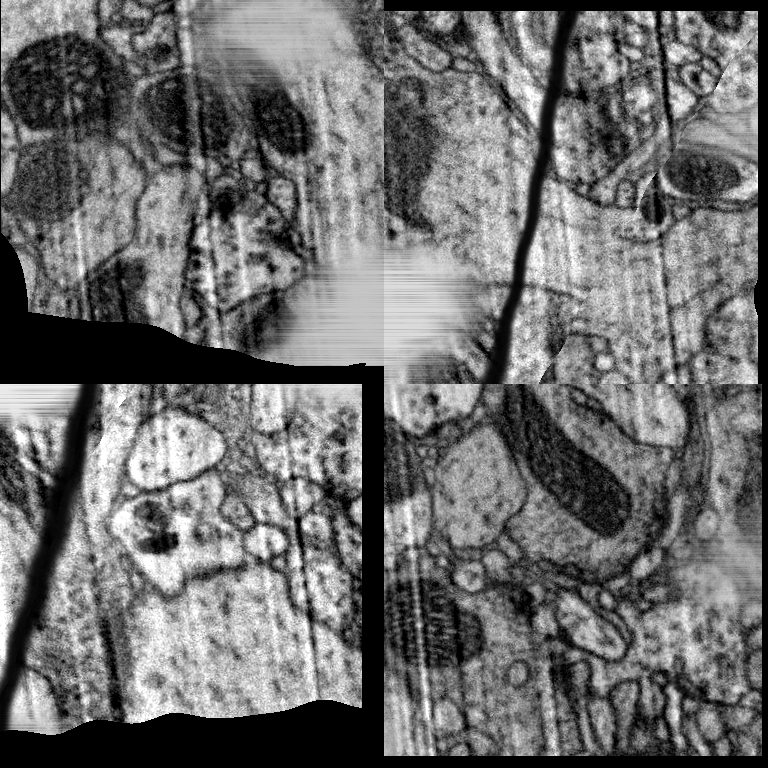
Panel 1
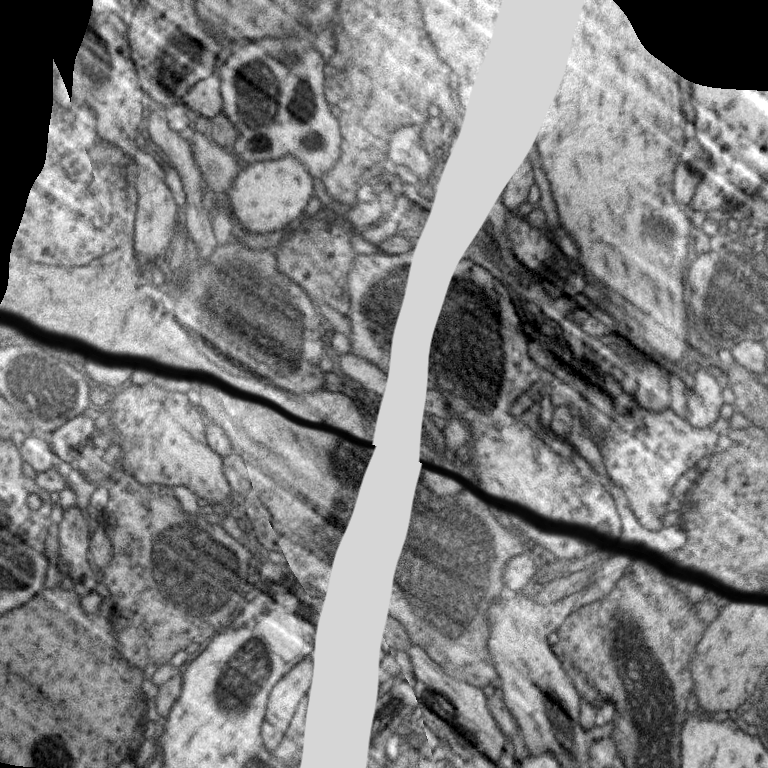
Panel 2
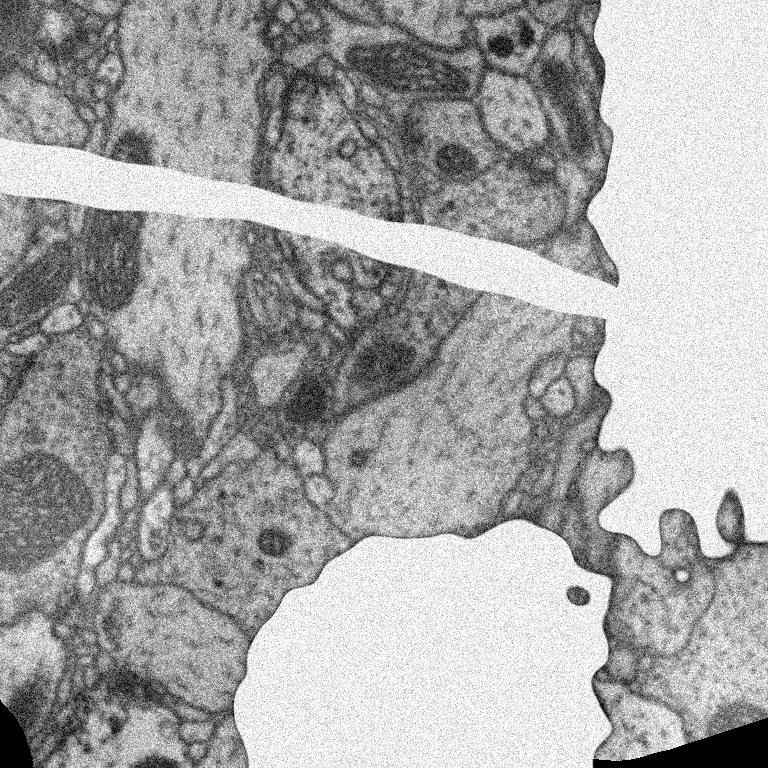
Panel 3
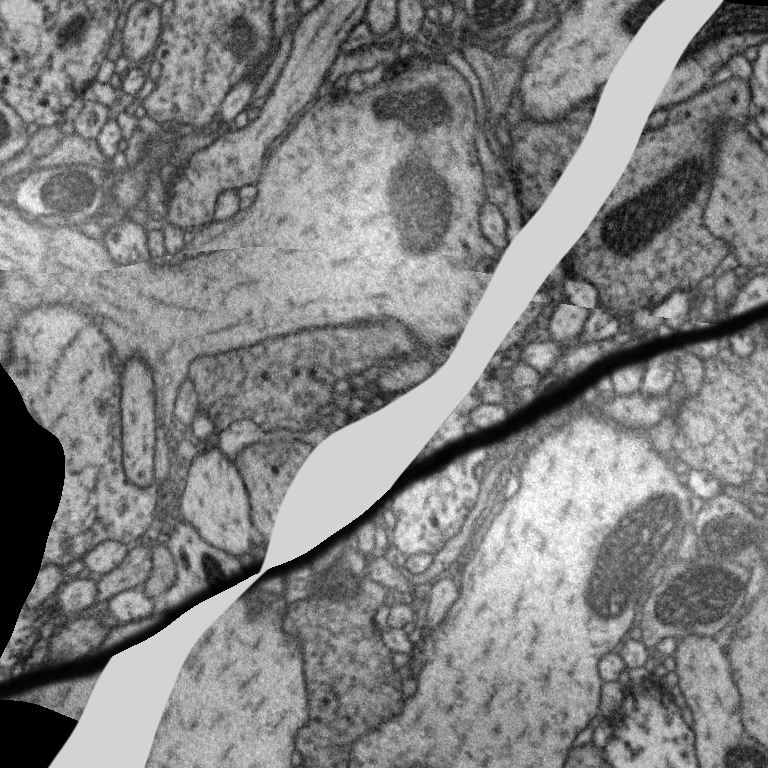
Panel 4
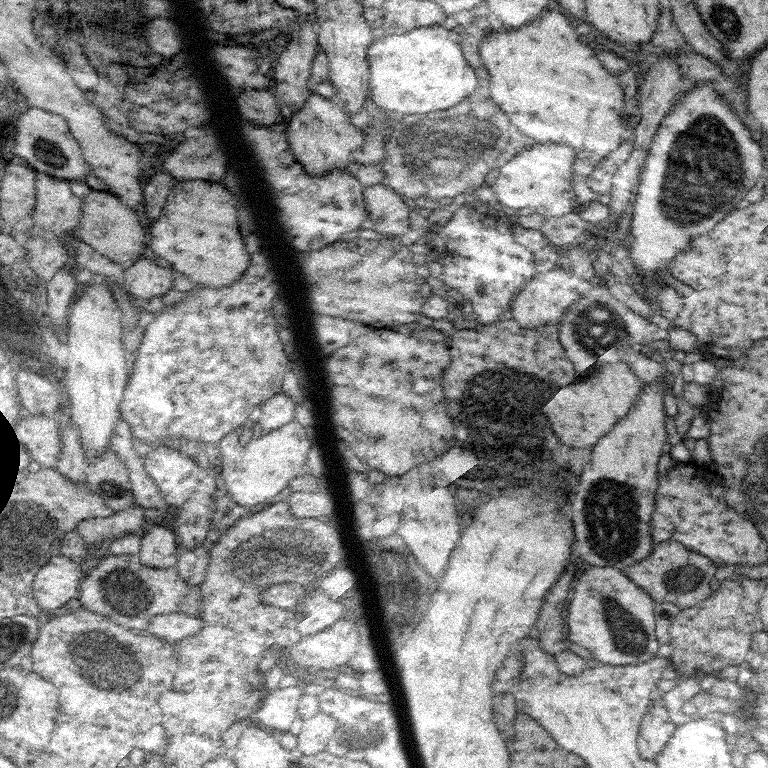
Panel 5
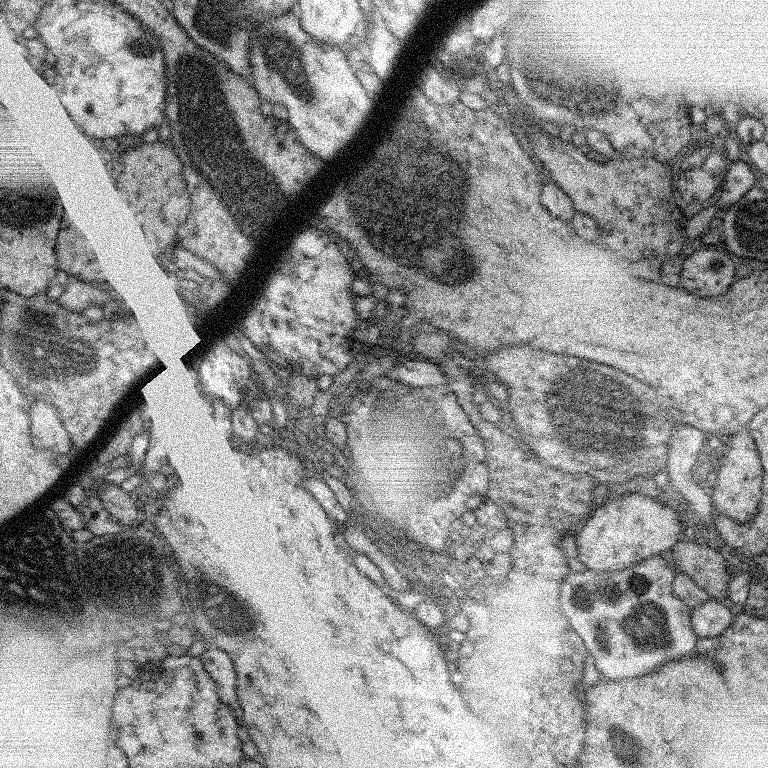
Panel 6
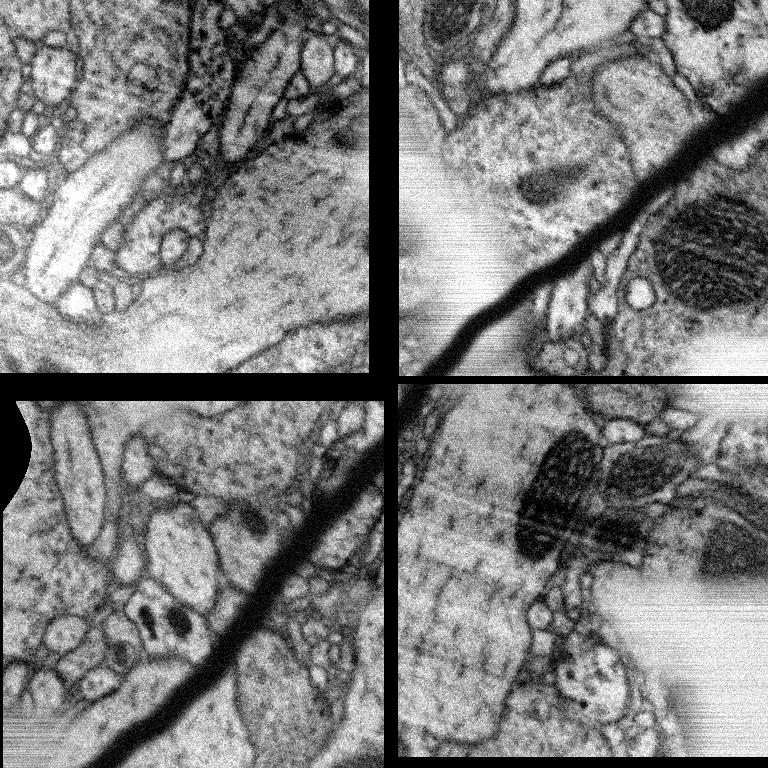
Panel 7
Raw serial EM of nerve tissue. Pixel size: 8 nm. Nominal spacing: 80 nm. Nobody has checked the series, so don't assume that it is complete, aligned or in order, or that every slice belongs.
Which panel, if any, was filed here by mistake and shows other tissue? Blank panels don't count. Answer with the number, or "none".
5

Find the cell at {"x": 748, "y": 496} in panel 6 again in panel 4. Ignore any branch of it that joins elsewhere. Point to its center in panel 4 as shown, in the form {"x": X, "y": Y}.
{"x": 139, "y": 420}

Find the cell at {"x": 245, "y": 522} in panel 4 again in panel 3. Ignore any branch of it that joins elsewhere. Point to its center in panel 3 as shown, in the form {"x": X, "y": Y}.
{"x": 513, "y": 118}

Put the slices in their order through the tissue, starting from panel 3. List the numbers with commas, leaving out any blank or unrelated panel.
3, 7, 4, 1, 6, 2

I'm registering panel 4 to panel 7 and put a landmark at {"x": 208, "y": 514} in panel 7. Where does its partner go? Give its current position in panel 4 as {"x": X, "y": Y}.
{"x": 241, "y": 440}

